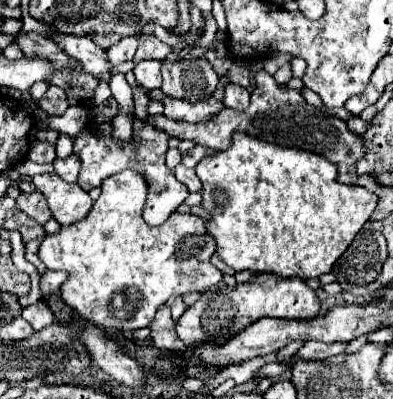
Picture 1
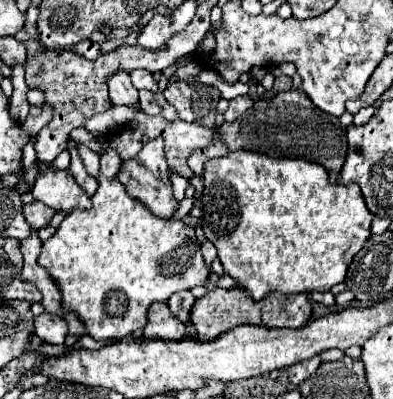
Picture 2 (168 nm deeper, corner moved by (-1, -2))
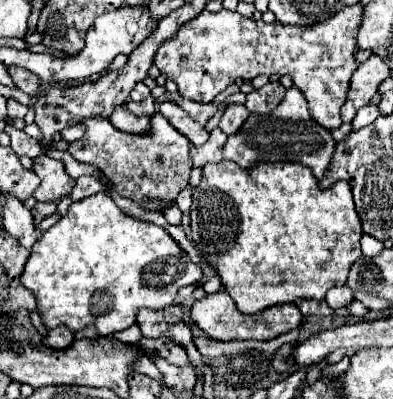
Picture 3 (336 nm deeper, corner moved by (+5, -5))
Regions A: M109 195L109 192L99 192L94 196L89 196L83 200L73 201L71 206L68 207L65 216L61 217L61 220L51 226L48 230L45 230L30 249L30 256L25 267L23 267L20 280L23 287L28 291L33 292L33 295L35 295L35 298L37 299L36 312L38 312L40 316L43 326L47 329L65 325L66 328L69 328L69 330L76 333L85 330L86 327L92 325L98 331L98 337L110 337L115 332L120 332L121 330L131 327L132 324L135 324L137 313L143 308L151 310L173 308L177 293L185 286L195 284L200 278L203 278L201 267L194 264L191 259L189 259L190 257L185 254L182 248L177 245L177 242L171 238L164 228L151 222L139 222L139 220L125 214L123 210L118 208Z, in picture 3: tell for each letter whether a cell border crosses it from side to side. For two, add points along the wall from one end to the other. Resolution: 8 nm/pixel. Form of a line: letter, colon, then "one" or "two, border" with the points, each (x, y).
A: one

